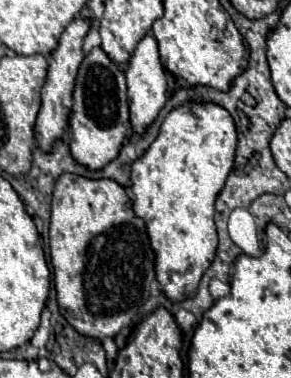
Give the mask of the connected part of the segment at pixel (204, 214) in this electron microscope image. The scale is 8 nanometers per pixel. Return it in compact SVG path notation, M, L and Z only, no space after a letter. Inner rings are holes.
M187 101L165 117L157 139L131 165L133 207L147 223L157 255L157 279L171 301L195 295L199 279L217 255L213 203L233 171L237 141L227 109L211 101Z

